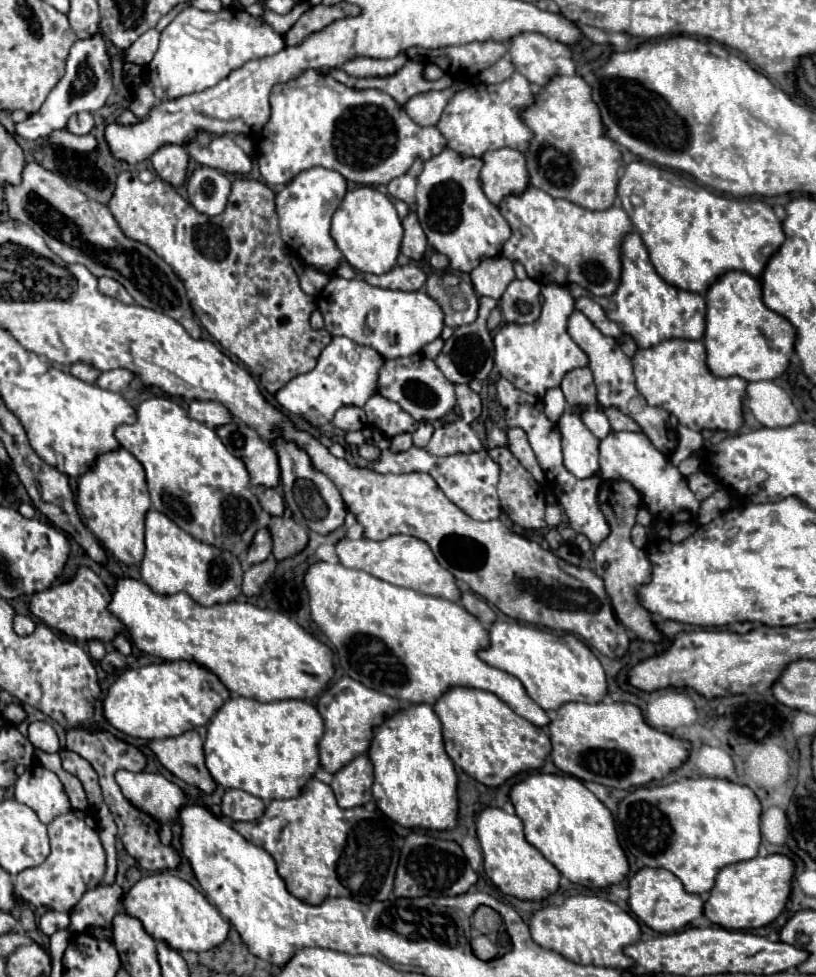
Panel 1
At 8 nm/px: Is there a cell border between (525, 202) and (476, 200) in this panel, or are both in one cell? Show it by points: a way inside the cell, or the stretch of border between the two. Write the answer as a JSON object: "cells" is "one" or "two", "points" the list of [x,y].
{"cells":"two","points":[[498,205],[503,218],[507,220],[512,230],[511,237],[505,242],[501,254]]}

